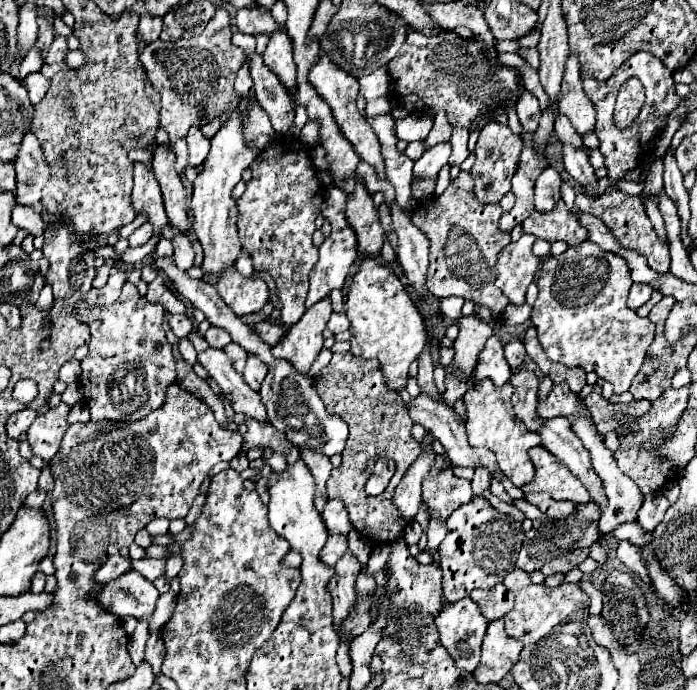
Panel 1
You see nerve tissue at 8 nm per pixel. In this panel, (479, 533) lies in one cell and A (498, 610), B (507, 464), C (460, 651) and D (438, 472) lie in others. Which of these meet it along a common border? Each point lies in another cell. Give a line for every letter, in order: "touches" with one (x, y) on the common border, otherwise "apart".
A: touches (483, 587)
B: apart
C: touches (456, 600)
D: touches (458, 507)

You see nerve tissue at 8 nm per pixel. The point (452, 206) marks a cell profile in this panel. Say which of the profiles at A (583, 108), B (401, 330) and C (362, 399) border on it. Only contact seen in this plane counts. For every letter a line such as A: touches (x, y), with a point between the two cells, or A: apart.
A: apart
B: apart
C: apart

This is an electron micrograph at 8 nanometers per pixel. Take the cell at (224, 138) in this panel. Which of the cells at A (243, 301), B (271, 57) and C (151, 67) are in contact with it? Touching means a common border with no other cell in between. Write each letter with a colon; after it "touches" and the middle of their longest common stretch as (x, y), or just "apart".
A: touches (224, 274)
B: apart
C: touches (237, 107)

